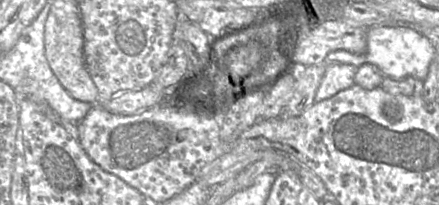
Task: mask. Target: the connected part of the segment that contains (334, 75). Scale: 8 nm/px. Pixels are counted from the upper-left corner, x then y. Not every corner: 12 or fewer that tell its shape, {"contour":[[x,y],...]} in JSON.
{"contour":[[326,63],[315,102],[355,84],[357,68]]}

